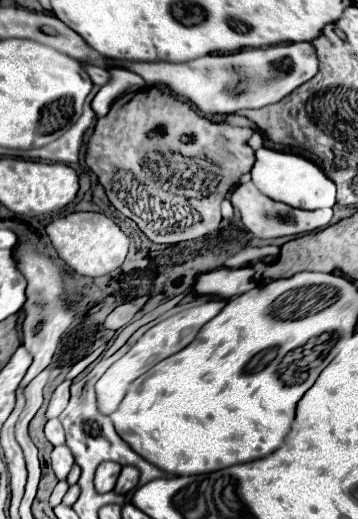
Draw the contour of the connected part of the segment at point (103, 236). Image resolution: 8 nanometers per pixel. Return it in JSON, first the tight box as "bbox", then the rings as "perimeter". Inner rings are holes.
{"bbox":[46,211,130,277],"perimeter":[[[76,211],[64,217],[56,217],[46,225],[46,233],[58,257],[64,259],[76,273],[86,277],[102,277],[116,271],[124,263],[130,245],[130,239],[122,233],[122,229],[102,213]]]}

